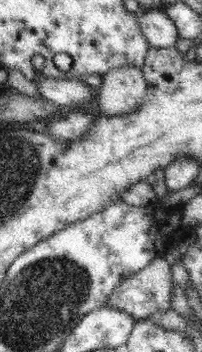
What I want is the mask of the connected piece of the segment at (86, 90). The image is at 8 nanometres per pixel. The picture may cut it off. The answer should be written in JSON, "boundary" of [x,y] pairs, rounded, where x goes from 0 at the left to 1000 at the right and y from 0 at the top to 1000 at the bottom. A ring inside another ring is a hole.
{"boundary":[[[198,219],[183,239],[208,278],[267,293],[277,301],[347,301],[347,307],[406,307],[416,295],[446,295],[465,281],[455,250],[416,233],[376,224],[267,224],[257,219]]]}

